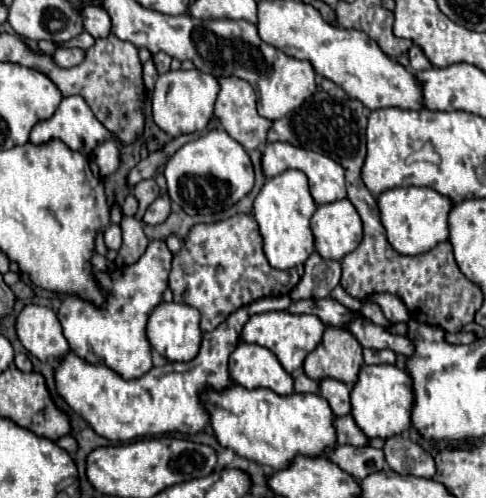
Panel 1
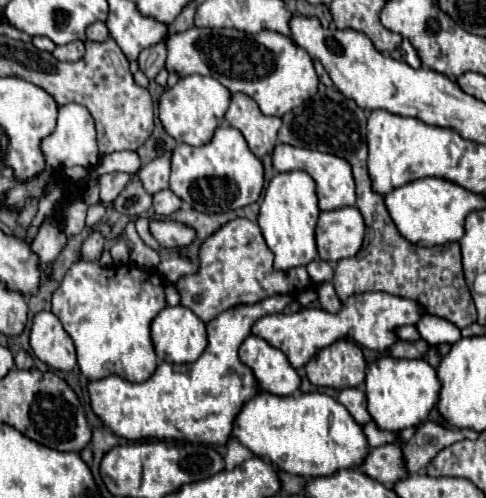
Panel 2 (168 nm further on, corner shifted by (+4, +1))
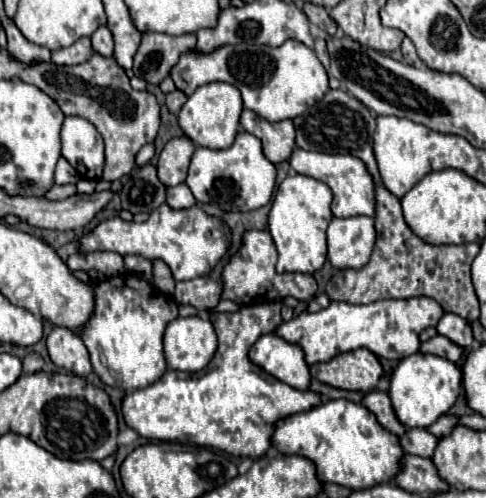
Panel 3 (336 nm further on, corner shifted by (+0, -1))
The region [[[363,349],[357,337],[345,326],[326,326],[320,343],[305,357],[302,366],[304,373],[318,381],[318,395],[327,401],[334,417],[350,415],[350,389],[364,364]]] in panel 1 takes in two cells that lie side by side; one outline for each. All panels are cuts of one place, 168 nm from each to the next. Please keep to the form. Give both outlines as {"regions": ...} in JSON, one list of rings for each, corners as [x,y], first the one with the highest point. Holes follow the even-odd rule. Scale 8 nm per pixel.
{"regions":[[[[326,326],[320,343],[305,357],[302,368],[315,381],[329,377],[353,386],[364,364],[363,349],[345,326]]],[[[329,377],[319,380],[318,386],[318,395],[321,395],[327,401],[334,417],[350,415],[351,386]]]]}

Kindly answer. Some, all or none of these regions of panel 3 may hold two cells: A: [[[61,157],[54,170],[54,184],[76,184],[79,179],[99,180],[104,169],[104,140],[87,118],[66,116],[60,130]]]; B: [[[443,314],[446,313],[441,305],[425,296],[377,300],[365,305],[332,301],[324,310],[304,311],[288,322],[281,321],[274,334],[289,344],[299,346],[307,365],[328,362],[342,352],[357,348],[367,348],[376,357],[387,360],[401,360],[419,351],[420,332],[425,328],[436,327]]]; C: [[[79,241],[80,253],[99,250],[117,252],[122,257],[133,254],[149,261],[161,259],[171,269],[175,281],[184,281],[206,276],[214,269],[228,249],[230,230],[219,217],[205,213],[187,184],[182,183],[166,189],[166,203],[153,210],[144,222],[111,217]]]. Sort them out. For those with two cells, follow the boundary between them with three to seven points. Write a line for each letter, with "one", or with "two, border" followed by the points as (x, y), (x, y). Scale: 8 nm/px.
A: two, border (61, 157), (75, 170), (80, 178)
B: one
C: two, border (165, 203), (172, 209), (182, 209), (196, 204)

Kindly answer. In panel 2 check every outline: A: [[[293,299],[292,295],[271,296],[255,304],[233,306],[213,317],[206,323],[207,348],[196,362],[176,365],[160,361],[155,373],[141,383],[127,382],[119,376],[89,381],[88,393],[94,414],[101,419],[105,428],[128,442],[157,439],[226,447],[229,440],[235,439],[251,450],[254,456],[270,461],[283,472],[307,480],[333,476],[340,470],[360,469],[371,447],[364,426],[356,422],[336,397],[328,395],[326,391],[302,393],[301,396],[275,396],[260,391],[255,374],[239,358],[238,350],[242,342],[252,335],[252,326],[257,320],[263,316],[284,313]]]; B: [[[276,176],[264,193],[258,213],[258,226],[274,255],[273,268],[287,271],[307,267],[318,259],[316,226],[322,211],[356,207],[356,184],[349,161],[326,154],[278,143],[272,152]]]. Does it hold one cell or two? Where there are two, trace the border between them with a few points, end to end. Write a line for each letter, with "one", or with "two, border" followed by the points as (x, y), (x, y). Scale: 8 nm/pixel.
A: two, border (260, 393), (251, 397), (236, 415), (232, 428), (232, 438)
B: two, border (276, 173), (293, 169), (304, 171), (315, 183), (318, 206), (322, 210)

